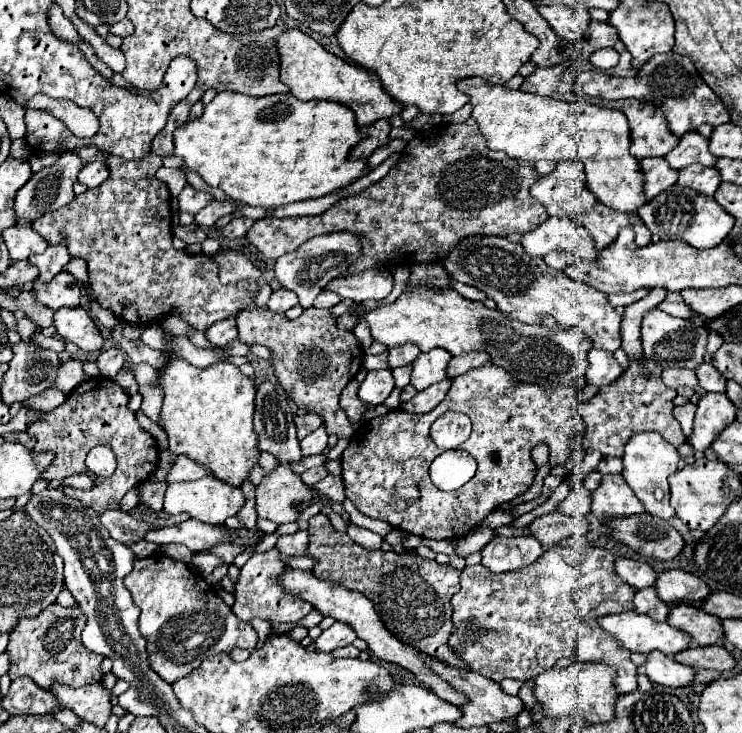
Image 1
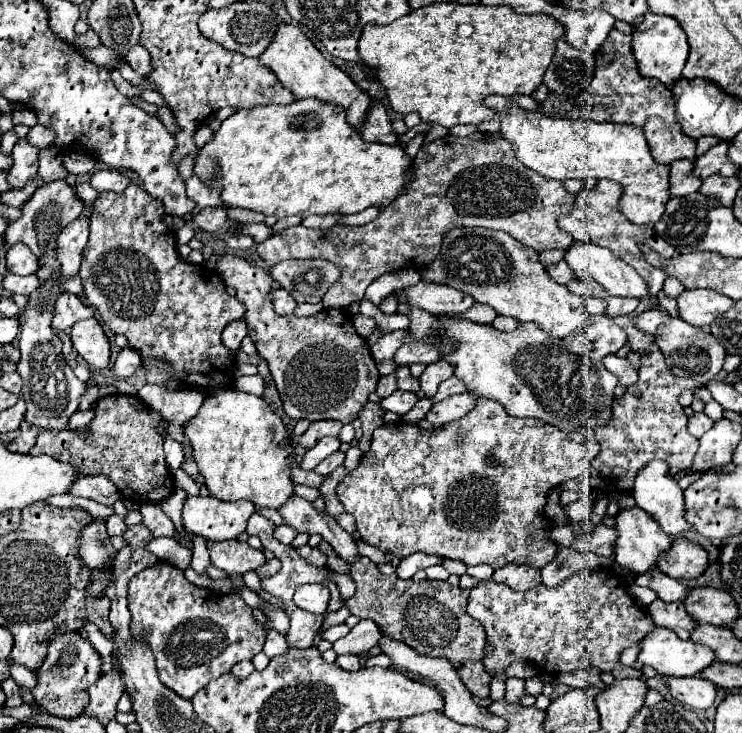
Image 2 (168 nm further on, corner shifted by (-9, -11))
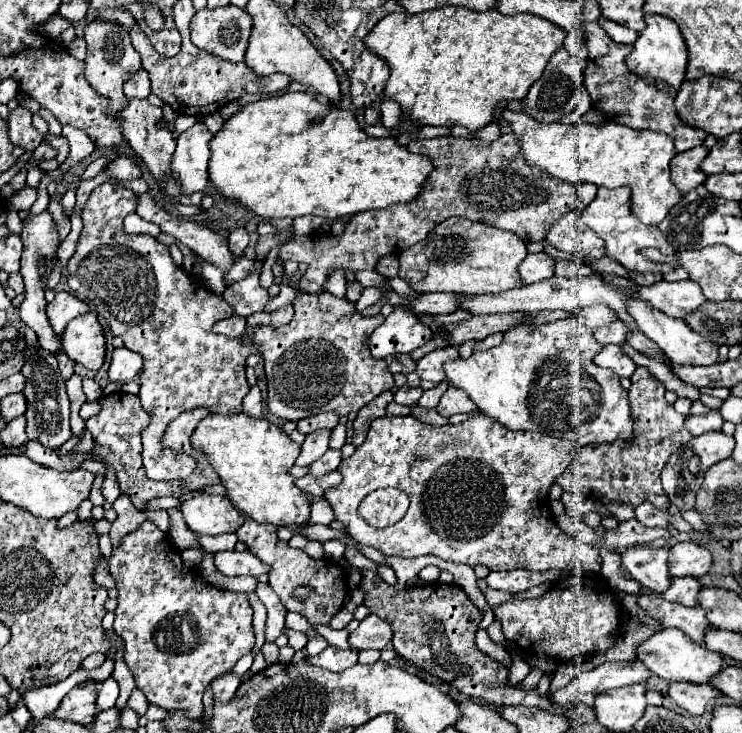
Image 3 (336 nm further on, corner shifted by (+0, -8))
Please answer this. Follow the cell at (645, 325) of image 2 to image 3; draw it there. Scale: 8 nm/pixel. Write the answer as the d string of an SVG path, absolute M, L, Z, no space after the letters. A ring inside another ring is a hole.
M614 320L612 324L598 328L594 332L594 338L602 346L606 346L606 344L622 344L624 338L626 338L626 332L628 332L628 324L622 322L622 320Z

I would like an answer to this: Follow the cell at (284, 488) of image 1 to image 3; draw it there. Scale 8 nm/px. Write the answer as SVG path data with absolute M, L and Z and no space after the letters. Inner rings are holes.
M346 546L346 554L344 554L344 558L354 566L354 568L360 568L360 570L378 570L378 564L376 562L372 562L372 560L368 560L362 552L358 552L358 550L354 550L354 548L350 548L350 546Z

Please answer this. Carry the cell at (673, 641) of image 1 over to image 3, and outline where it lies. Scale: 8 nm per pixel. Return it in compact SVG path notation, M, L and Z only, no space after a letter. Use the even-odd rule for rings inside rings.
M666 628L652 638L648 638L642 646L638 646L638 658L646 664L650 672L668 680L668 682L690 682L690 684L710 684L712 678L722 670L720 654L704 648L690 640L684 632L676 628Z

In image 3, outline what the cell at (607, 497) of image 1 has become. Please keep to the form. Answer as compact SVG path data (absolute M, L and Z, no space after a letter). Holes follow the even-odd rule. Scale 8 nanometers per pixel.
M630 548L622 554L622 564L642 588L654 594L662 594L670 588L672 576L668 572L668 552L664 548Z

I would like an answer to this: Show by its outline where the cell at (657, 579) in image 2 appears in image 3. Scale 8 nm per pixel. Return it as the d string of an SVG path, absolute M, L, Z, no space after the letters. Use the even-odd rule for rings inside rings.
M674 578L672 586L662 594L664 600L678 602L684 606L698 606L698 592L702 584L696 578Z

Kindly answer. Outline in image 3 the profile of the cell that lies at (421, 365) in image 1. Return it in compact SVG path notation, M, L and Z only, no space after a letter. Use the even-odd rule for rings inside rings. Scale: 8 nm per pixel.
M450 346L450 348L442 348L442 350L434 350L430 354L426 354L424 358L418 360L418 366L416 366L416 372L420 374L422 380L432 380L432 382L442 382L446 376L444 376L444 362L448 360L456 360L460 358L458 354L458 348Z

